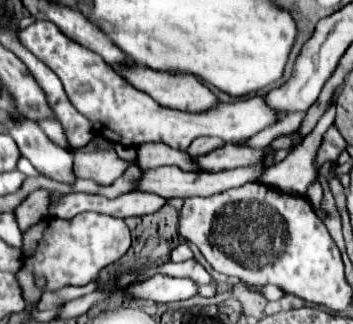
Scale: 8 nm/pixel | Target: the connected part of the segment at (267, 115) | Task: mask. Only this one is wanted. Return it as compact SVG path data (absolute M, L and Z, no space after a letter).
M36 20L32 26L20 30L20 42L50 70L54 70L54 74L62 80L72 106L88 120L92 120L94 132L108 138L114 144L140 146L146 142L164 142L170 148L186 150L188 144L200 136L216 136L224 142L242 136L254 136L278 118L278 114L264 104L262 96L244 98L232 104L218 104L210 112L200 114L164 108L158 102L154 102L148 94L128 84L98 54L78 46L64 32L58 32L58 26L50 22Z

